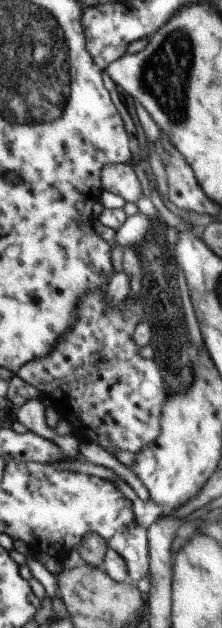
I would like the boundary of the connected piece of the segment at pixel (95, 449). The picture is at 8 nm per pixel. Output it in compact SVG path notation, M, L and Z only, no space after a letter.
M80 441L79 452L86 460L92 462L97 466L104 466L113 470L118 476L133 488L138 496L143 499L149 498L149 490L144 487L144 483L130 471L124 464L122 464L115 456L106 451L101 445L91 441Z

